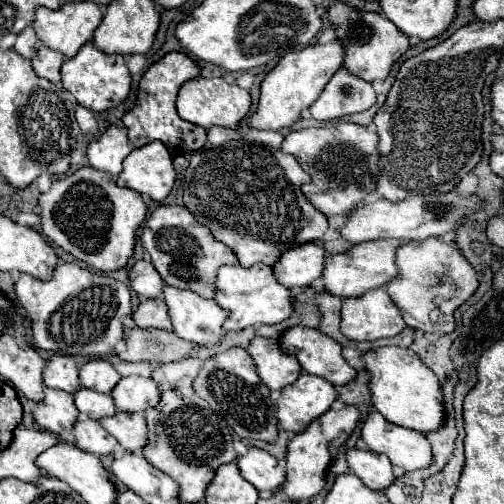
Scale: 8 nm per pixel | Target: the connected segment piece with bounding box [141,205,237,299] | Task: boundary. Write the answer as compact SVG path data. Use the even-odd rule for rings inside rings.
M161 205L151 213L141 231L141 245L165 283L181 289L191 289L207 299L213 299L217 269L221 265L237 263L233 251L227 245L215 241L211 231L199 225L195 217L179 205Z

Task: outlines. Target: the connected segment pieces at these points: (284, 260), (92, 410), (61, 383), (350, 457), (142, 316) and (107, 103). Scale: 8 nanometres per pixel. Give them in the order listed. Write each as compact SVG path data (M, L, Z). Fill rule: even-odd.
M309 243L287 251L277 261L277 265L273 265L273 273L277 281L287 289L307 287L313 279L321 277L323 265L325 265L325 251L315 243Z
M81 387L75 393L75 405L81 415L95 421L113 415L117 411L113 405L113 397L109 393L93 393L93 389L85 389L85 387Z
M53 355L43 369L43 383L53 389L75 393L79 389L77 363L69 355Z
M347 449L345 453L349 471L355 473L369 489L387 489L393 483L391 461L385 455L363 451L363 449Z
M161 297L157 299L145 299L139 303L139 307L133 311L133 321L137 327L155 327L155 329L171 329L171 321L167 315L167 305Z
M93 43L83 45L77 57L71 57L61 67L61 81L67 91L71 91L79 105L91 111L107 111L127 99L131 89L131 75L127 71L125 59L119 53L101 53Z

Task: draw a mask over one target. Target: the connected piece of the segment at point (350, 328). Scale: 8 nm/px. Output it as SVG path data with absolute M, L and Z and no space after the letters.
M383 287L371 289L361 297L343 299L341 309L341 333L353 341L375 341L381 337L393 337L405 321Z

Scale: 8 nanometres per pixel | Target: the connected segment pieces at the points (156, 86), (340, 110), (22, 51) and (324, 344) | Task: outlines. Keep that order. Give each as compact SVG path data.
M167 53L165 57L161 57L157 63L153 63L141 77L139 81L139 91L137 91L137 101L135 107L131 111L125 113L123 123L127 127L127 135L129 141L135 147L147 145L151 141L161 141L171 155L179 155L179 153L193 153L197 149L203 147L205 143L205 129L199 125L193 125L189 121L183 121L177 115L175 109L175 97L179 87L189 81L195 79L199 75L199 67L193 59L189 59L185 53Z
M341 67L325 85L323 93L309 107L309 113L317 121L333 121L351 113L369 109L375 103L377 95L371 83L359 79Z
M29 25L25 31L21 31L19 35L17 35L17 41L15 41L15 51L21 55L21 57L25 57L25 59L31 59L33 55L35 55L35 51L37 51L37 37L35 37L35 31L33 31L33 27Z
M291 327L279 337L279 343L285 353L297 357L303 371L323 377L333 385L341 387L355 377L355 369L341 357L341 345L319 329Z

